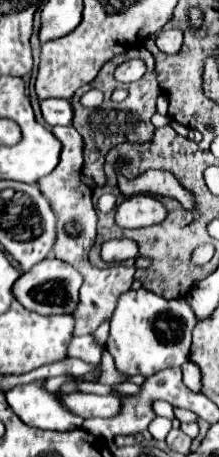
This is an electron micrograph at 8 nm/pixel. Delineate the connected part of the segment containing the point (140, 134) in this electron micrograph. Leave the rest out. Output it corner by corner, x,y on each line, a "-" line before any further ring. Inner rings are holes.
139,47
139,49
129,49
129,53
123,53
123,55
117,55
113,61
105,63
101,73
95,77
95,81
89,83
89,87
95,87
99,91
105,93
105,99
103,99
103,105
99,109
87,109
83,105
77,103
77,95
73,97
73,107
75,107
75,117
73,117
73,127
81,133
83,141
85,141
85,149
83,149
83,155
85,155
85,163
83,163
83,173
89,175
99,187
105,185
105,173
103,173
103,163
105,163
105,155
109,151
109,147
113,145
119,145
123,141
137,141
137,143
145,143
153,137
153,123
151,123
151,117
155,113
155,103
157,103
157,97
161,93
159,89
159,83
157,83
157,73
155,73
155,59
153,55
145,49
145,47
-
127,55
143,55
143,61
147,61
147,73
143,75
143,79
135,81
135,83
129,83
129,85
123,85
123,83
117,83
115,77
113,77
113,71
115,67
121,63
121,61
127,61
-
117,87
125,87
129,91
129,97
123,101
123,103
113,103
111,101
111,93
113,89

